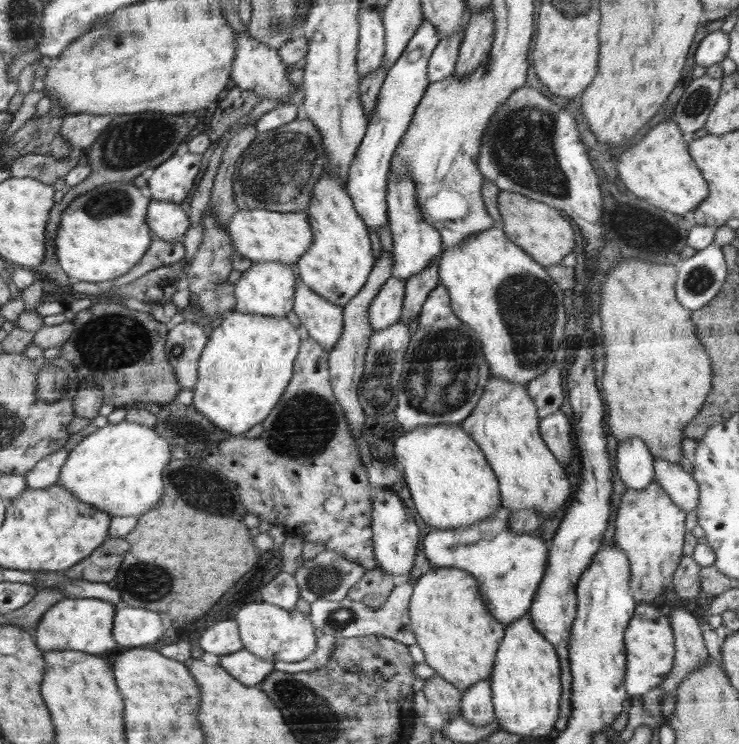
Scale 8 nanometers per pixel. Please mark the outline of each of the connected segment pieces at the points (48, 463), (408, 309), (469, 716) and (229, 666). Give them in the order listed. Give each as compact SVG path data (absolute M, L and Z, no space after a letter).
M60 449L55 453L43 458L35 468L29 470L24 477L26 477L26 486L28 489L38 489L48 487L57 483L60 478L60 472L64 462L68 460L69 450Z
M439 257L434 258L431 266L406 281L403 316L400 317L406 326L412 324L414 320L418 320L424 301L430 296L432 290L440 284L438 260L440 260Z
M490 678L476 682L463 691L462 718L476 726L486 726L495 717Z
M245 649L224 656L219 655L218 664L241 683L251 687L259 686L260 682L266 681L267 677L276 671L275 663L268 662L268 659L260 658L259 655Z

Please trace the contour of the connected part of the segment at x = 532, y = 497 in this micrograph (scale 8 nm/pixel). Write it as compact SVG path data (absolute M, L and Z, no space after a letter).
M490 376L479 404L460 425L479 443L499 479L501 505L512 513L534 509L546 520L555 516L554 510L564 508L564 502L570 496L570 482L564 468L544 442L539 430L540 421L527 385Z

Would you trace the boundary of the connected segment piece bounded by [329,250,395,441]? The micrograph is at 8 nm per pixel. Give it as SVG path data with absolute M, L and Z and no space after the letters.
M380 252L379 258L376 260L375 269L367 278L366 284L360 289L360 292L352 297L348 304L343 307L344 329L340 336L340 341L336 342L336 346L329 351L330 354L330 376L331 386L334 388L335 397L339 400L340 406L343 407L344 414L348 418L348 428L352 432L354 440L360 440L362 434L362 426L366 422L366 416L362 412L361 404L358 400L358 384L362 381L364 374L365 354L368 350L370 336L372 336L372 324L368 320L368 306L375 300L376 294L383 288L384 283L392 276L395 268L394 254L392 252Z

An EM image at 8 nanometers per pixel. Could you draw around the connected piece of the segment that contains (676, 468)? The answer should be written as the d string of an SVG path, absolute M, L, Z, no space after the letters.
M654 459L654 472L655 480L667 491L676 505L688 512L696 510L699 501L698 484L679 463Z

